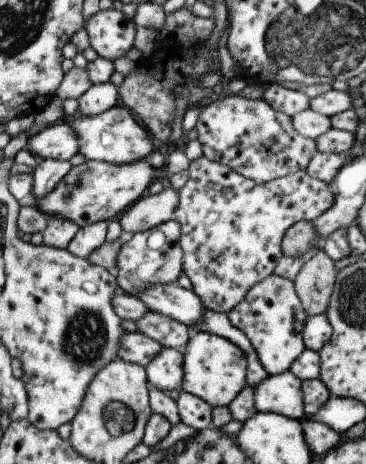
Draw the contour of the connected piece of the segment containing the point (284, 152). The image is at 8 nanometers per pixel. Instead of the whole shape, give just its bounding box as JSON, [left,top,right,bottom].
[194,95,317,184]

